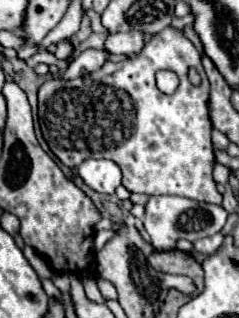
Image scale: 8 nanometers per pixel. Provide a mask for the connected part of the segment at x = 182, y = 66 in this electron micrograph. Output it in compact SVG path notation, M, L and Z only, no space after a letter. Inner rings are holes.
M164 28L162 32L154 34L150 40L146 40L144 48L118 62L118 64L106 64L114 66L114 72L108 74L108 70L100 68L94 74L82 76L78 80L60 80L52 78L40 86L38 92L38 116L40 116L40 128L42 136L48 142L50 150L58 156L62 164L68 168L76 168L86 158L108 158L114 160L122 168L122 186L130 192L140 194L174 194L184 196L198 202L210 202L210 204L222 204L222 194L216 190L216 182L212 180L212 168L214 168L214 148L212 148L212 122L208 116L208 92L210 84L204 74L204 68L200 64L200 54L196 46L184 36L178 28ZM196 68L202 76L200 86L192 86L188 82L188 70ZM158 70L172 70L180 78L180 86L172 96L162 94L156 88L154 74Z

